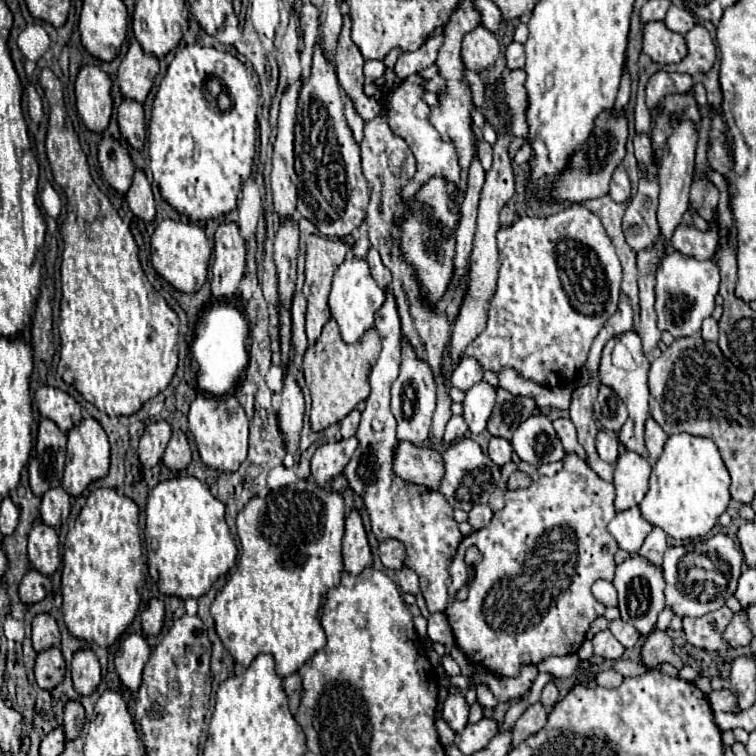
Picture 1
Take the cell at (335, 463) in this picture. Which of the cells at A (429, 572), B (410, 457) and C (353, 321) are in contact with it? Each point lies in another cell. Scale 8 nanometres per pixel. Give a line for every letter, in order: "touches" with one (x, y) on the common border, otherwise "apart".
A: touches (352, 454)
B: apart
C: apart

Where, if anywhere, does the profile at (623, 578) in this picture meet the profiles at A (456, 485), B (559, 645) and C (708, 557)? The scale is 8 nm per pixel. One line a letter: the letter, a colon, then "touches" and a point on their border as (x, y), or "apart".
A: apart
B: touches (614, 573)
C: touches (664, 587)

